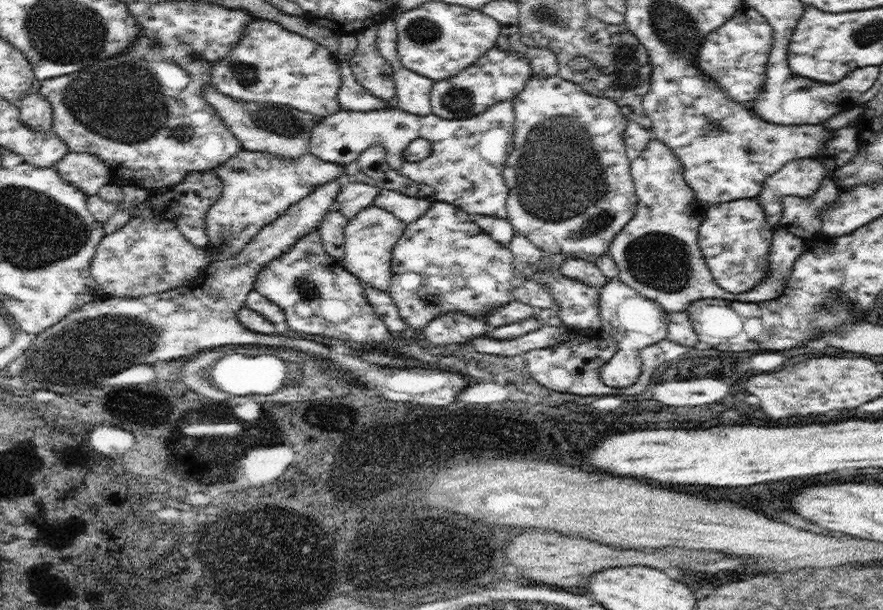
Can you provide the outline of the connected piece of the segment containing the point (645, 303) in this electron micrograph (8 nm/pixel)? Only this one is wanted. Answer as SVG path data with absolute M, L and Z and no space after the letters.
M619 278L609 279L601 287L599 315L601 329L617 342L618 350L612 359L600 369L600 378L606 386L628 388L636 384L642 372L641 352L647 346L667 338L667 313L655 300L650 300L624 284Z

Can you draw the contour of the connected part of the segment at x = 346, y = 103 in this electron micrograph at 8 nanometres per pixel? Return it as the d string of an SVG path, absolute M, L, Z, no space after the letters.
M340 61L341 85L338 104L343 110L370 112L372 110L389 109L387 102L374 97L356 79L351 71L349 61Z

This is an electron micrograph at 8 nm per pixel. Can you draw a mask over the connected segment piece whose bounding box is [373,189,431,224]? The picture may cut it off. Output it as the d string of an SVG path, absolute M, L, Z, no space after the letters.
M379 189L373 205L391 212L396 218L408 224L418 220L431 207L431 202L396 190Z

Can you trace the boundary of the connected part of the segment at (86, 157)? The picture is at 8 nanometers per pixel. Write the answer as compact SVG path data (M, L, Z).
M69 152L55 167L66 182L88 196L98 193L102 186L115 179L109 166L93 154Z

